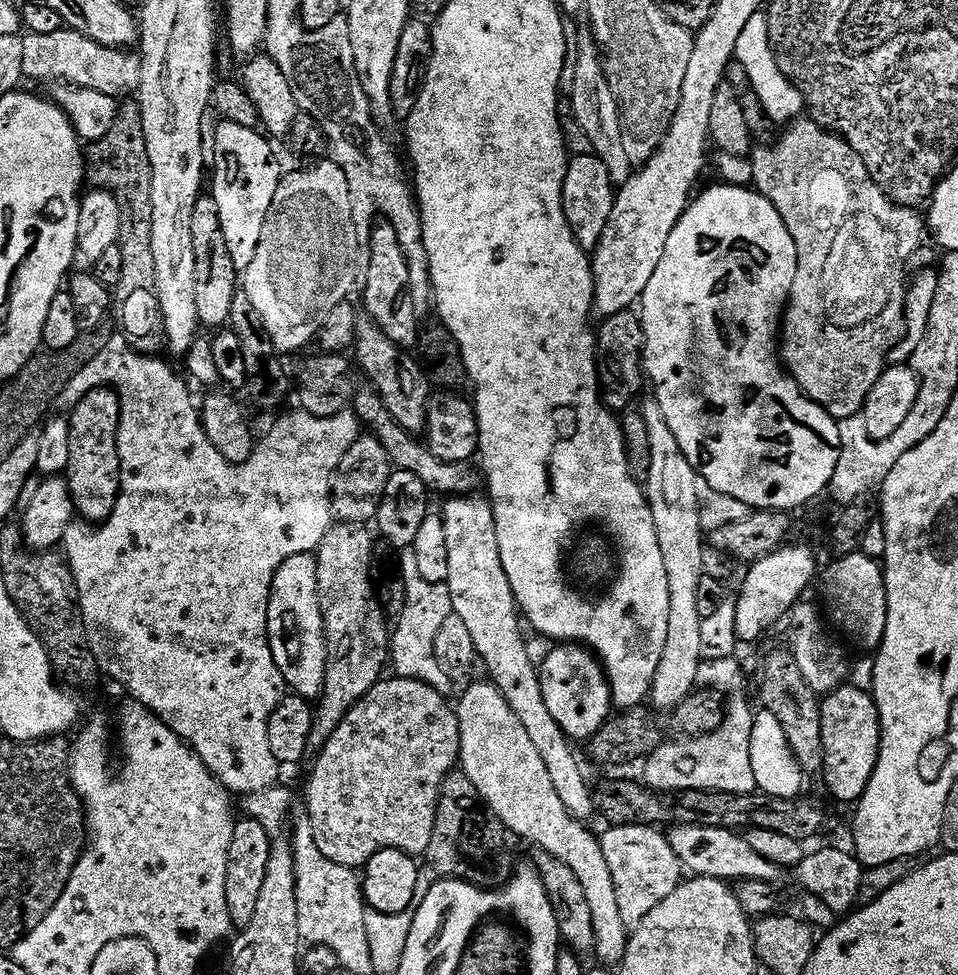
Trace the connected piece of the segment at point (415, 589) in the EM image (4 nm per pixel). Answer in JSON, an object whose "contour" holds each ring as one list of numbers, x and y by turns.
{"contour":[[410,547,399,551,402,586,406,590,406,606,395,621,390,632,390,668,396,676,410,678,418,682,426,682,434,690,444,696,453,695,454,682,438,666,438,658,434,654,434,641,438,638,438,630,454,613,450,590,445,585,437,585,426,581,419,573,415,551]]}

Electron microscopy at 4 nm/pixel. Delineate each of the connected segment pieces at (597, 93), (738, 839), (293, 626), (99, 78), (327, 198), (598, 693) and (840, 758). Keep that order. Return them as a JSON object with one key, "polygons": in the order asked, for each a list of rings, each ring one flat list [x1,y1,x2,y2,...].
{"polygons":[[[591,31,580,32,574,76,570,81,570,87,572,87,572,101,570,101,572,116,578,122,578,126,582,126,586,138,590,138,593,153,606,166,613,185,625,184,633,174,634,166,630,158,626,158,626,150,622,146,622,126,618,106,614,102,610,82,604,73,604,61,601,59,596,37]],[[677,824,667,833,670,846,674,846,674,854,678,854,681,865,688,868,693,877,705,876,725,882,737,880,761,880,775,885,776,879,782,876,782,869,762,858,754,846,739,831,715,828,706,824]],[[294,554,294,558,288,558,278,566,270,594,268,641,285,685,303,700,315,701,324,690,328,661,328,639,324,637,315,555]],[[61,30,54,34,25,35,25,57,22,58,22,70,29,80,54,80,68,86,97,91,115,98,123,98,128,91,137,87,140,70,133,66,134,60,127,51,119,48,103,48,88,36,79,32]],[[324,158,313,168,304,168,301,172,292,172,281,179,278,190,274,194,274,202,270,202,270,210,266,214,266,222,262,226,262,238,258,238,258,251,254,254,254,262,242,273,242,291,248,295,250,302,254,302,254,307,262,313,262,322,266,326,270,338,274,342,277,352,287,354,287,352,296,352,299,348,304,348,308,343,315,341,322,330,322,322,340,304,349,299,352,287,357,287,358,281,362,276,362,241,358,238,358,226,354,209,350,202,350,182,346,182,346,174,331,159]],[[560,642,553,648,556,649,538,664,542,698,546,698,550,715,554,717,554,722,558,722,558,726,562,726,569,740,591,741,614,712,608,674,599,656,579,644]],[[841,686,823,697,822,746,824,766,822,777,828,792,836,800,859,801,874,774,874,766,880,753,880,715,876,701,867,691,860,688]]]}

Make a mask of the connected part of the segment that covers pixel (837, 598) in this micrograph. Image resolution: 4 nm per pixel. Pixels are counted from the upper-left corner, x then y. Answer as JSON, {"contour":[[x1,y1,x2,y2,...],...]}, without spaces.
{"contour":[[856,551,849,556,833,559,824,572,824,608,831,627,841,632,856,648,869,654,879,649,886,634,886,582,881,561,872,560,863,552]]}

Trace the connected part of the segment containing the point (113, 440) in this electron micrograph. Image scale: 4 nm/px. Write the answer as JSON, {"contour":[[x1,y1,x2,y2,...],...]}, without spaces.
{"contour":[[95,387,77,402,68,420,70,462,66,479,79,519,99,526,110,518,120,497,120,396,113,388]]}

